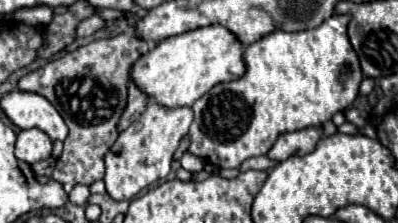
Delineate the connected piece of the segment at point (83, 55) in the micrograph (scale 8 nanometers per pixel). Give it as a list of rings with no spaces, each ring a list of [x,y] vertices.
[[[131,29],[109,39],[93,41],[85,47],[65,53],[59,59],[27,73],[19,79],[21,91],[33,91],[47,97],[55,109],[61,113],[69,127],[65,139],[65,149],[57,159],[53,169],[53,179],[63,185],[69,193],[75,185],[91,185],[105,175],[103,157],[115,143],[119,131],[117,121],[121,119],[121,109],[125,109],[125,97],[129,89],[129,69],[137,57],[149,51],[149,43],[139,39]]]

